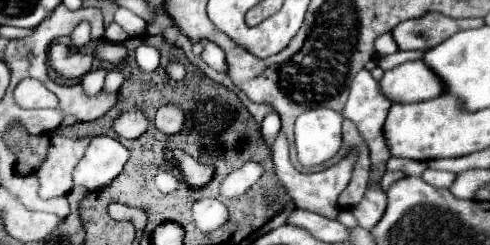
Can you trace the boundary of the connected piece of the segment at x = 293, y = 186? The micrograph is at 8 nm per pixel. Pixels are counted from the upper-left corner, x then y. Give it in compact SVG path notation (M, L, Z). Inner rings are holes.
M278 132L274 144L272 144L272 160L274 160L274 166L276 166L276 176L280 180L280 184L284 186L284 190L288 192L288 196L294 198L294 204L300 206L300 208L306 208L306 210L312 210L312 212L318 212L322 216L330 216L330 218L336 218L338 216L338 196L340 192L348 186L350 178L352 178L352 170L354 170L354 164L356 164L356 156L358 152L350 152L348 156L344 156L338 164L326 168L326 170L320 170L320 172L312 172L312 174L302 174L298 172L290 158L288 158L288 144L286 144L286 134L284 132Z

